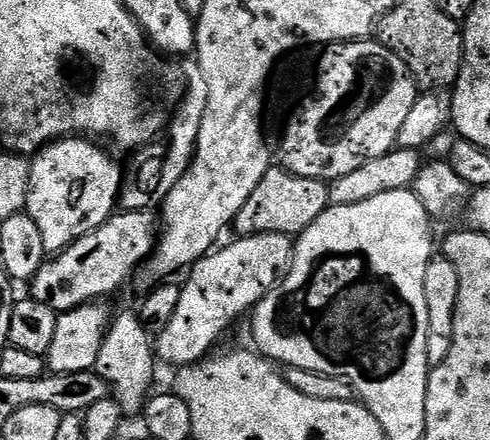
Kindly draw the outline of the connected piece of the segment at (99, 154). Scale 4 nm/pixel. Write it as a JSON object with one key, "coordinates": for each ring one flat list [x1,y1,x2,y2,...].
{"coordinates":[[84,136,53,140,31,159,26,212,42,231,49,255,60,254,74,240,102,228,117,209,122,189,120,166,92,142]]}

